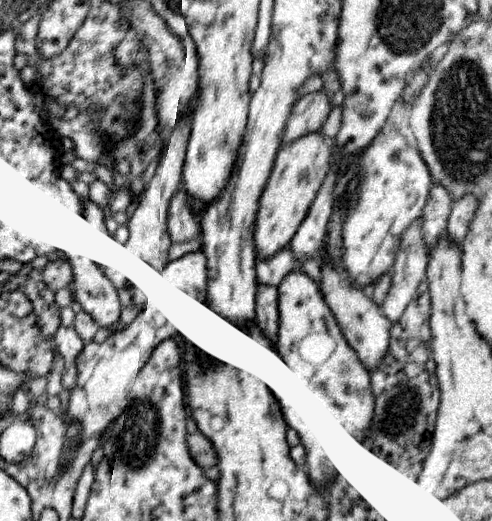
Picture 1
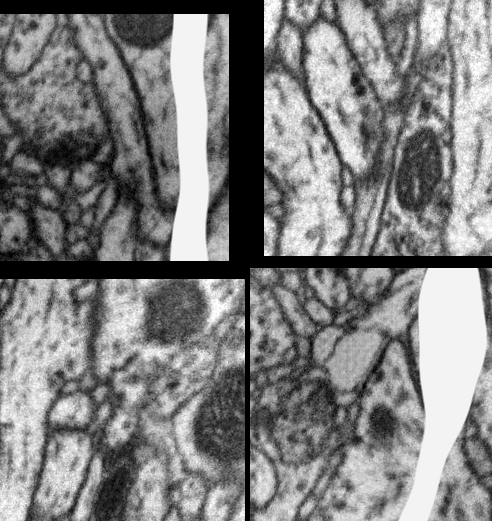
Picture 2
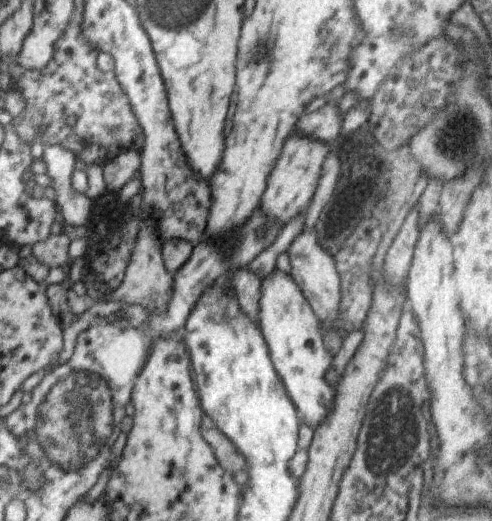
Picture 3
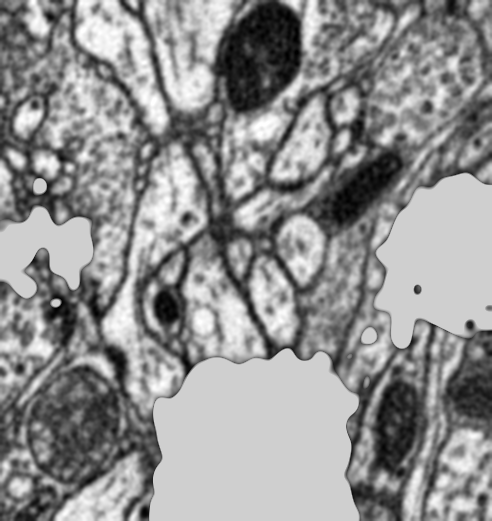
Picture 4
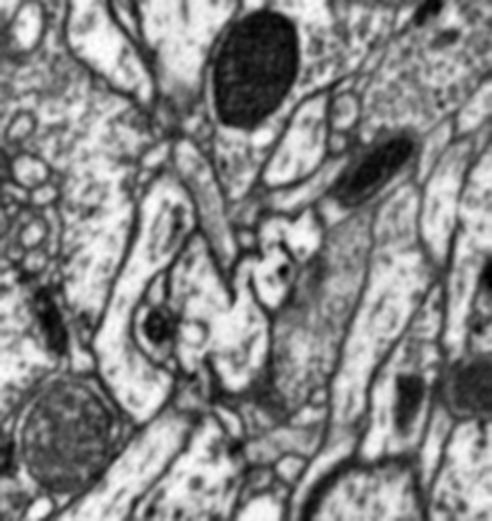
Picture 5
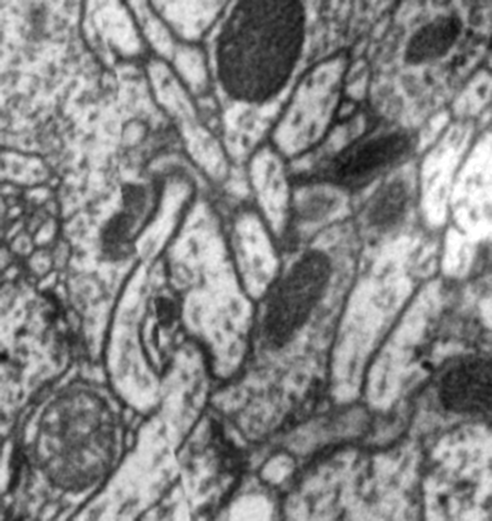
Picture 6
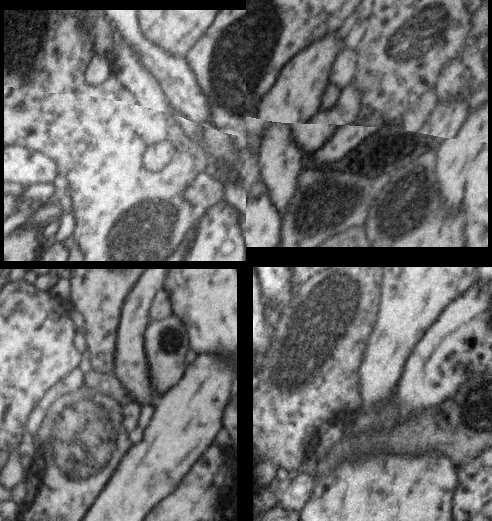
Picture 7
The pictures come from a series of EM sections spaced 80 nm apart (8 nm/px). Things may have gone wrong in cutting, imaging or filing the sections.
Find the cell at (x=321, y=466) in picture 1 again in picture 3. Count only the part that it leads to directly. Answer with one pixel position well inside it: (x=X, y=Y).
(x=293, y=334)

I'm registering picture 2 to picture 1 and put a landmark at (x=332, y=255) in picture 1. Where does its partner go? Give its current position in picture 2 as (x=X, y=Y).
(x=362, y=12)

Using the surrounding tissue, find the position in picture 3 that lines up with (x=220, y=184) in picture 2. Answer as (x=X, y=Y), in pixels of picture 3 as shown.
(x=220, y=169)

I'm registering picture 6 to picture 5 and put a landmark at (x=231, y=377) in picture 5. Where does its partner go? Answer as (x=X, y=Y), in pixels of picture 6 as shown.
(x=222, y=376)

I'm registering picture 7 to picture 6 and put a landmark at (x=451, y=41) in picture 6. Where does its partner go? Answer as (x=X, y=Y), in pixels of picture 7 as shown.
(x=432, y=38)

